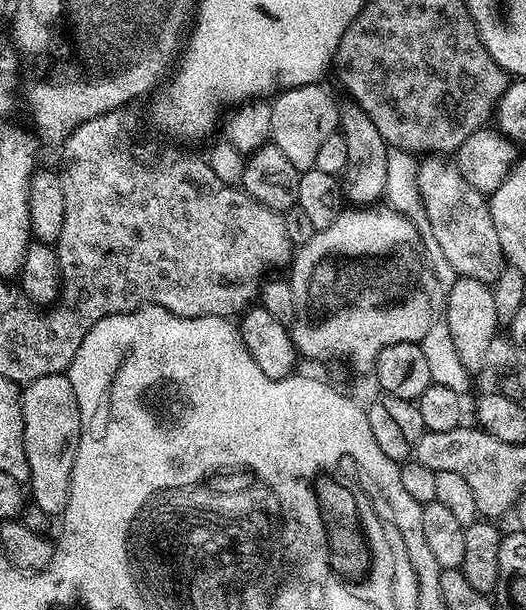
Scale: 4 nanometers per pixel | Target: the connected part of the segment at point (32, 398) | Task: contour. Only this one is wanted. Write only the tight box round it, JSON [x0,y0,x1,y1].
[22,374,80,517]

